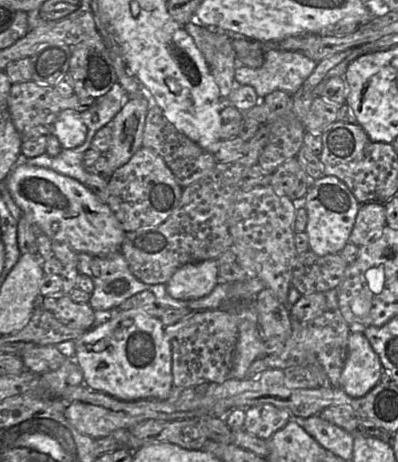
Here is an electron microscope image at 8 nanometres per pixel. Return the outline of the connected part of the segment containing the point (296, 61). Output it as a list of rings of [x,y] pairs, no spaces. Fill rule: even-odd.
[[[270,48],[264,51],[264,62],[260,68],[240,64],[235,70],[234,79],[239,85],[252,86],[260,99],[276,90],[293,95],[317,64],[302,52]]]

